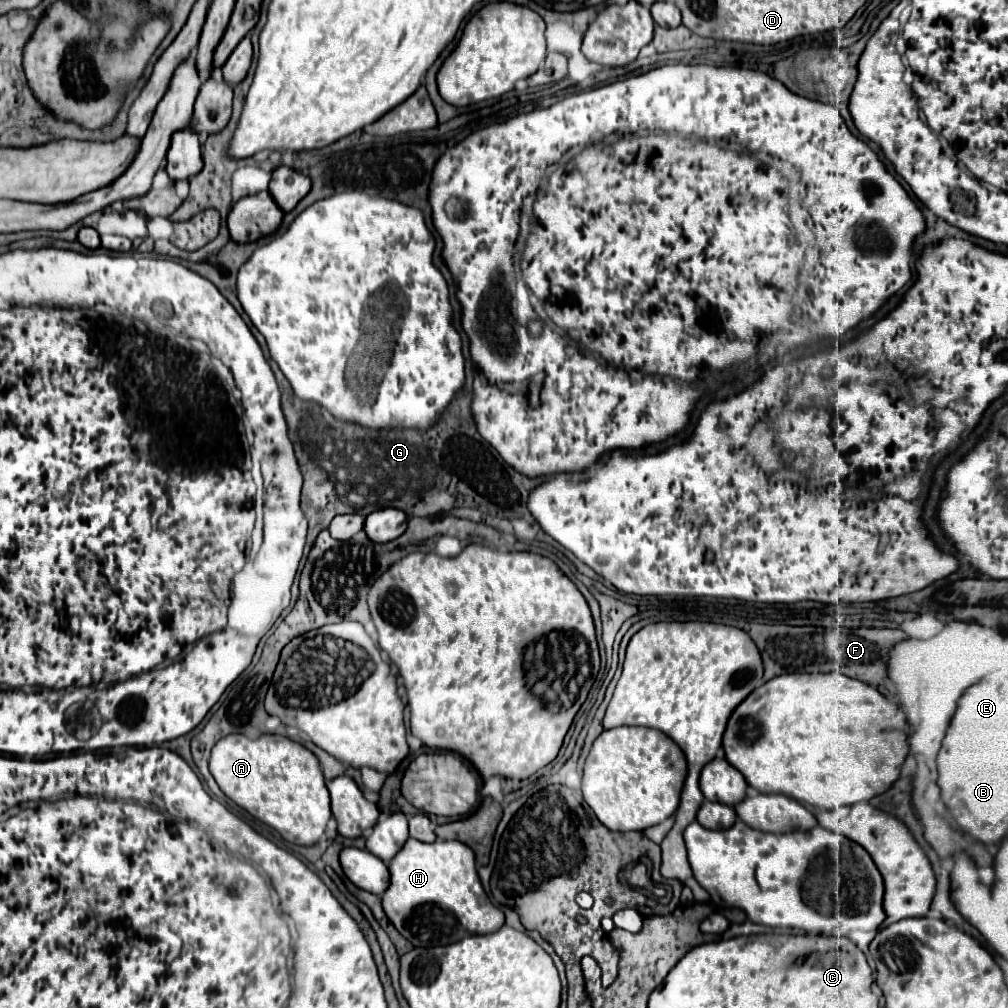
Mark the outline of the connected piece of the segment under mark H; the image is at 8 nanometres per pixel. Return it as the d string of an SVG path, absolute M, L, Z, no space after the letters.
M410 838L404 844L404 848L394 856L394 860L390 864L390 876L392 876L390 886L382 894L384 912L390 918L390 922L394 924L394 928L406 940L410 940L414 946L422 946L422 948L446 946L446 944L454 944L466 936L496 932L504 924L504 912L498 910L496 906L492 906L492 902L488 900L488 896L480 884L480 878L478 878L476 866L474 866L474 852L462 842L438 840L432 844L424 844L424 842Z

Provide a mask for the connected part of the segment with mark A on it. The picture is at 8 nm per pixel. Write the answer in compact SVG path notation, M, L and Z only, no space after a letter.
M230 734L220 738L212 748L210 774L232 802L276 828L292 844L316 844L332 817L330 794L318 758L286 736L262 734L256 740L248 740L242 734Z

